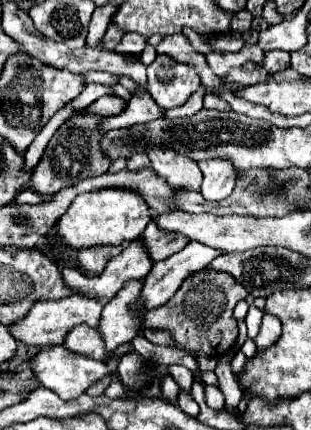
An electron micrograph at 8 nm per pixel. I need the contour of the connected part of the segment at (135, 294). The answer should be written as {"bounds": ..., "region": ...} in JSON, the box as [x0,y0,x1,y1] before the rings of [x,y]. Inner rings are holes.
{"bounds":[97,281,141,353],"region":[[[141,281],[129,283],[129,287],[125,287],[125,291],[121,291],[121,295],[117,295],[117,299],[111,299],[103,307],[101,323],[97,329],[101,331],[105,345],[109,347],[111,353],[119,345],[131,341],[137,335],[139,321],[129,307],[133,301],[139,299],[139,291],[141,291]]]}

